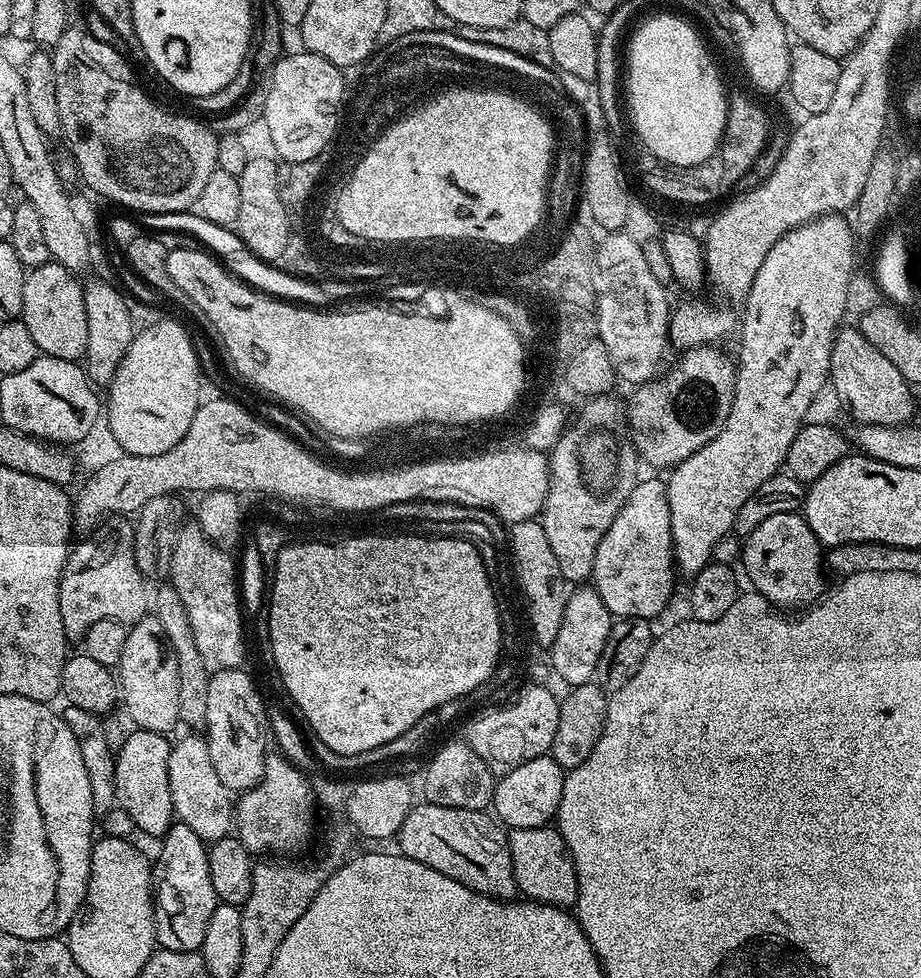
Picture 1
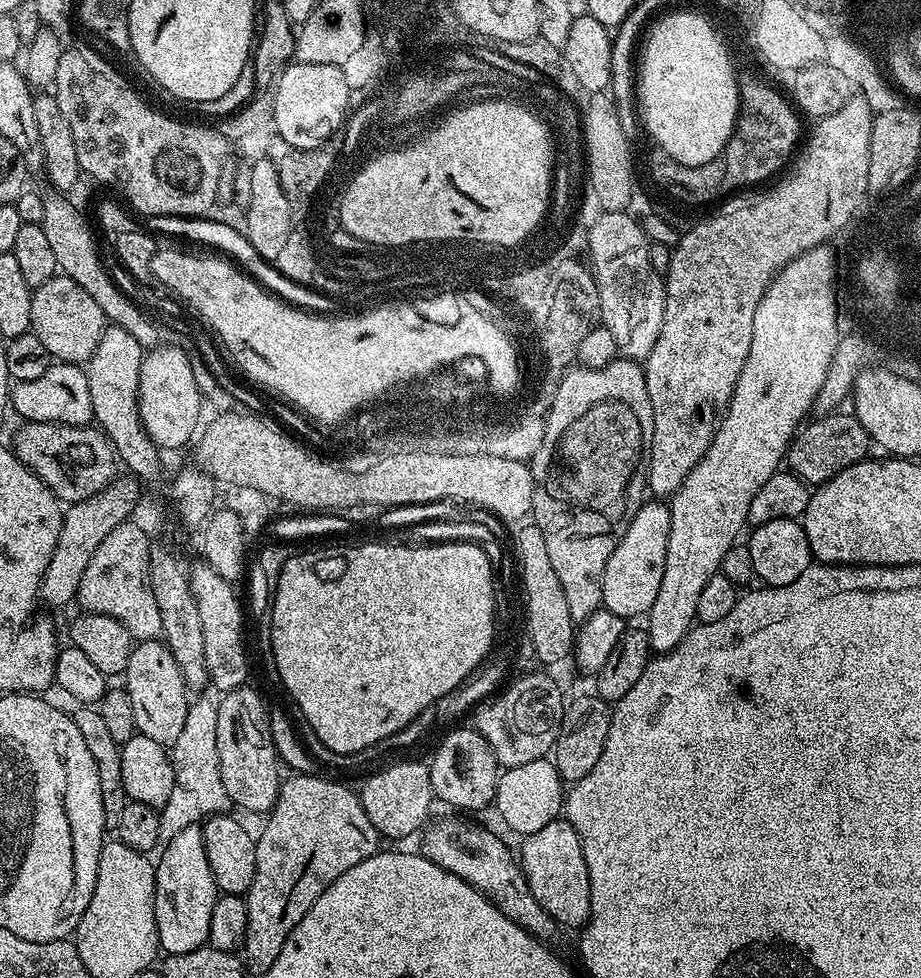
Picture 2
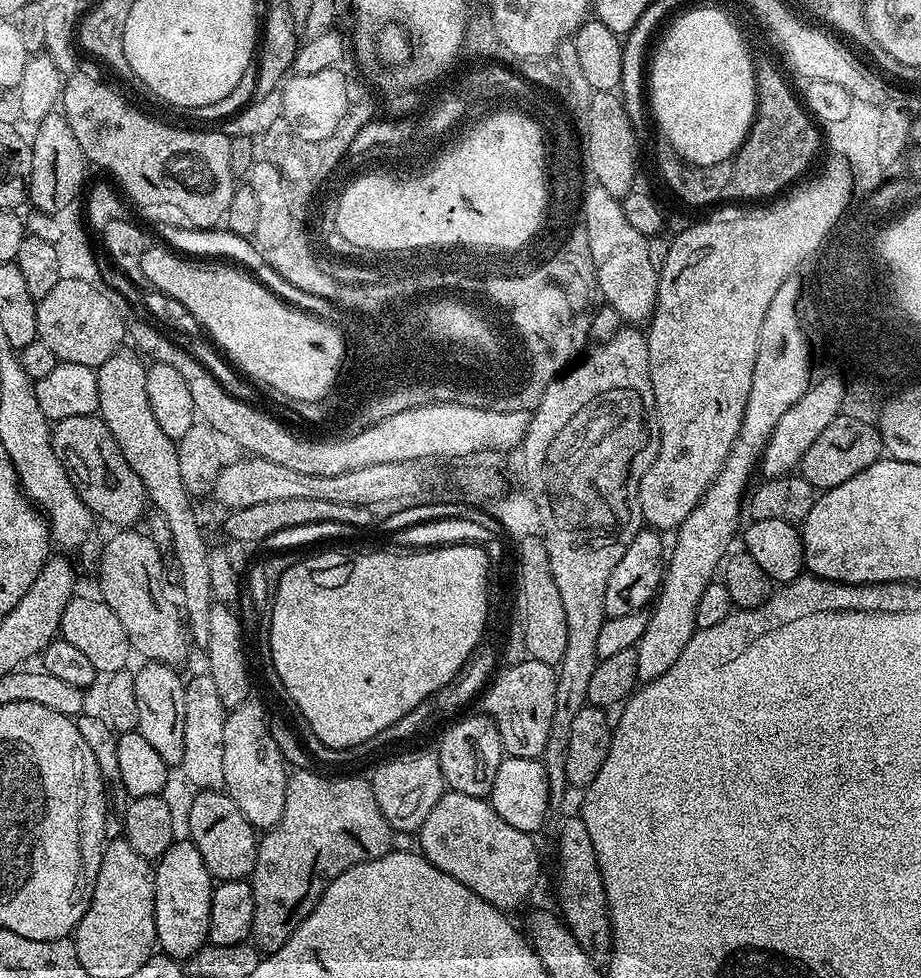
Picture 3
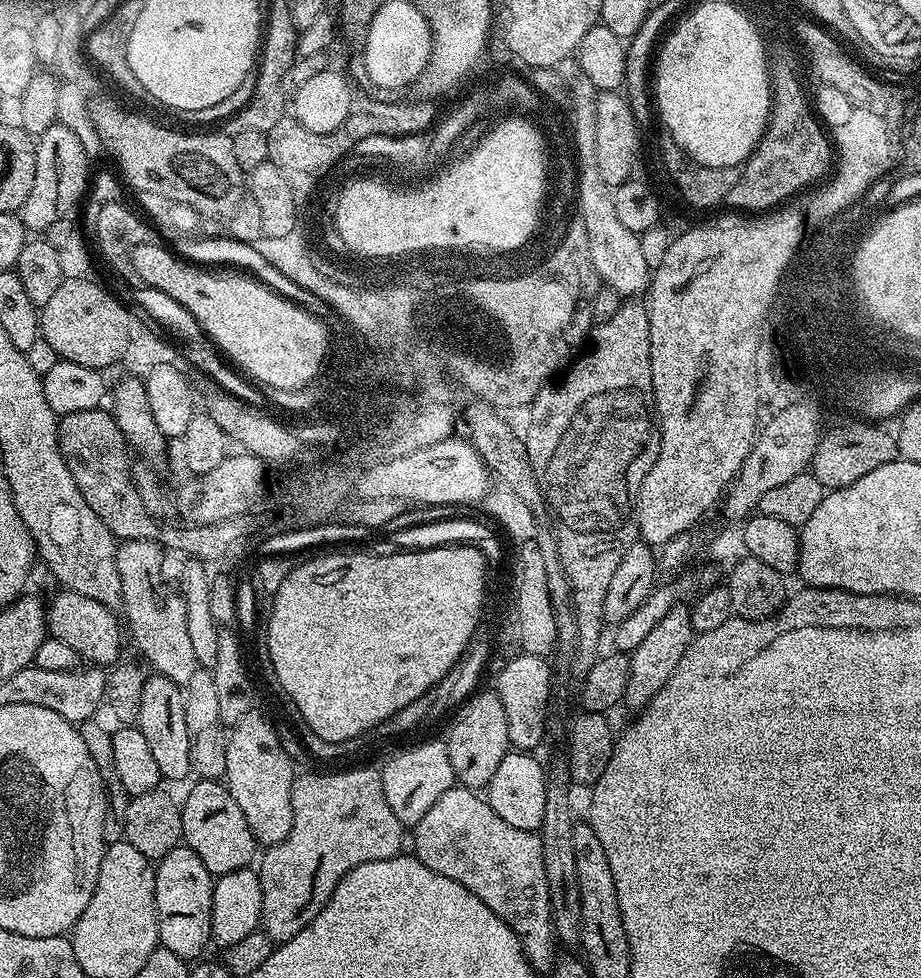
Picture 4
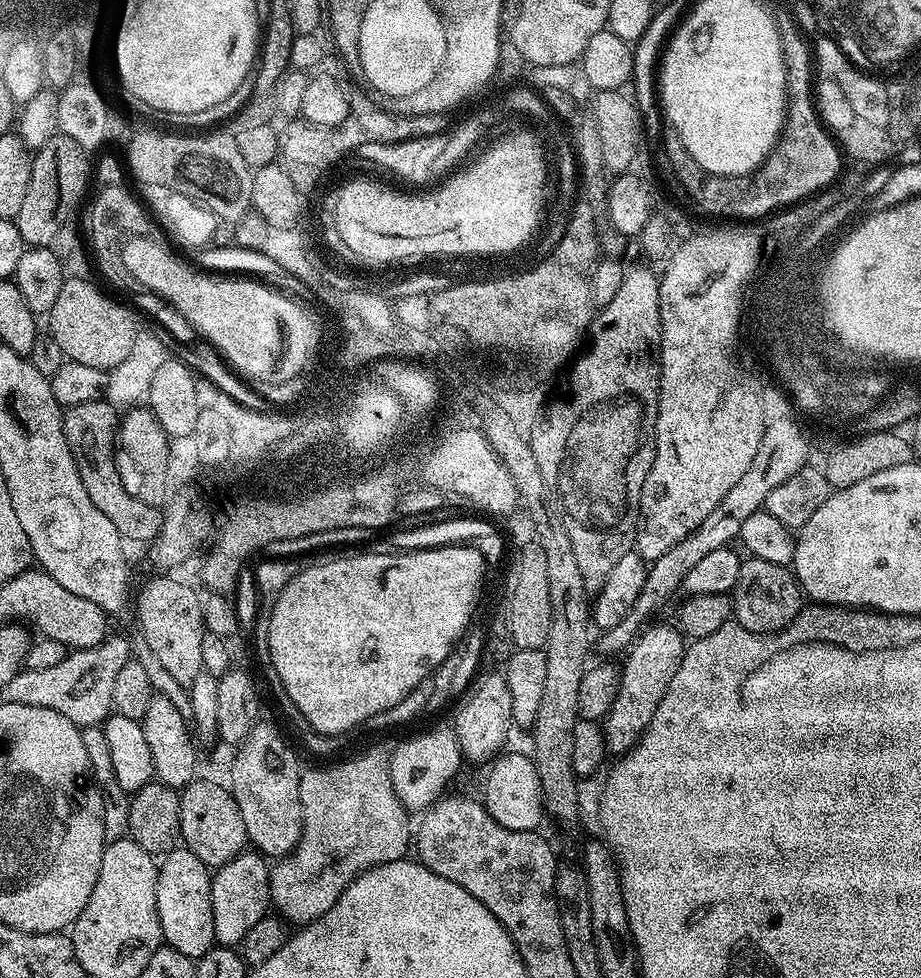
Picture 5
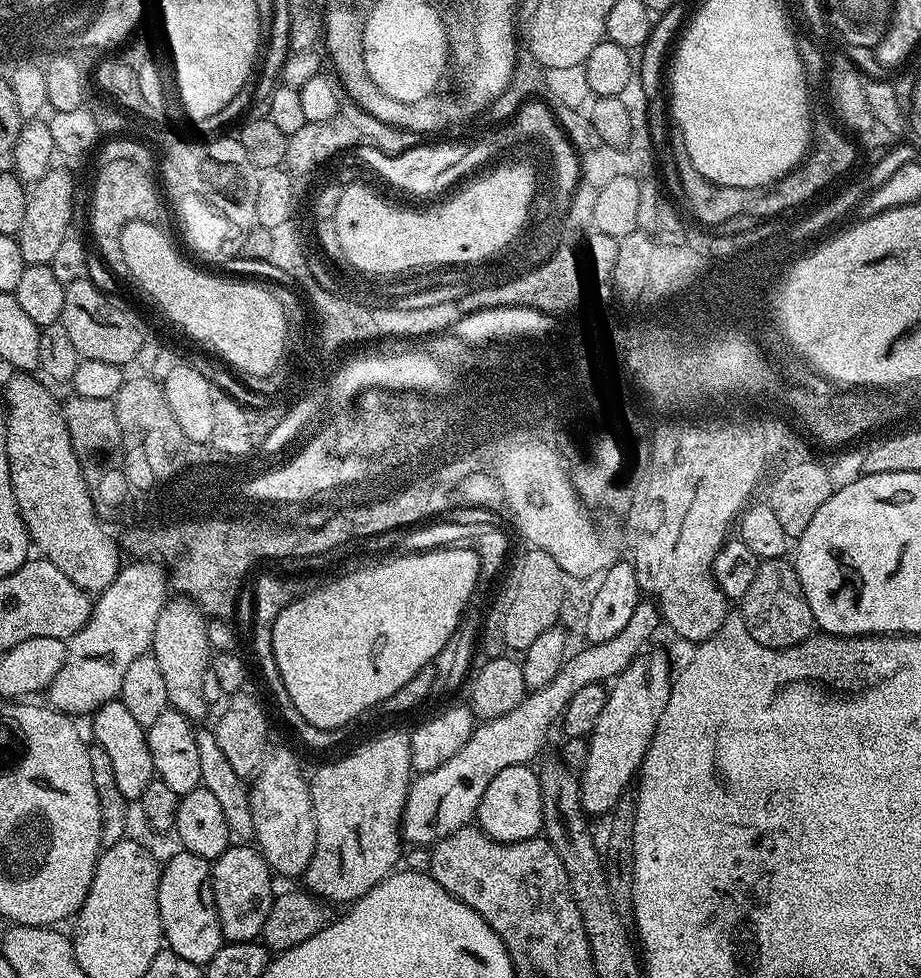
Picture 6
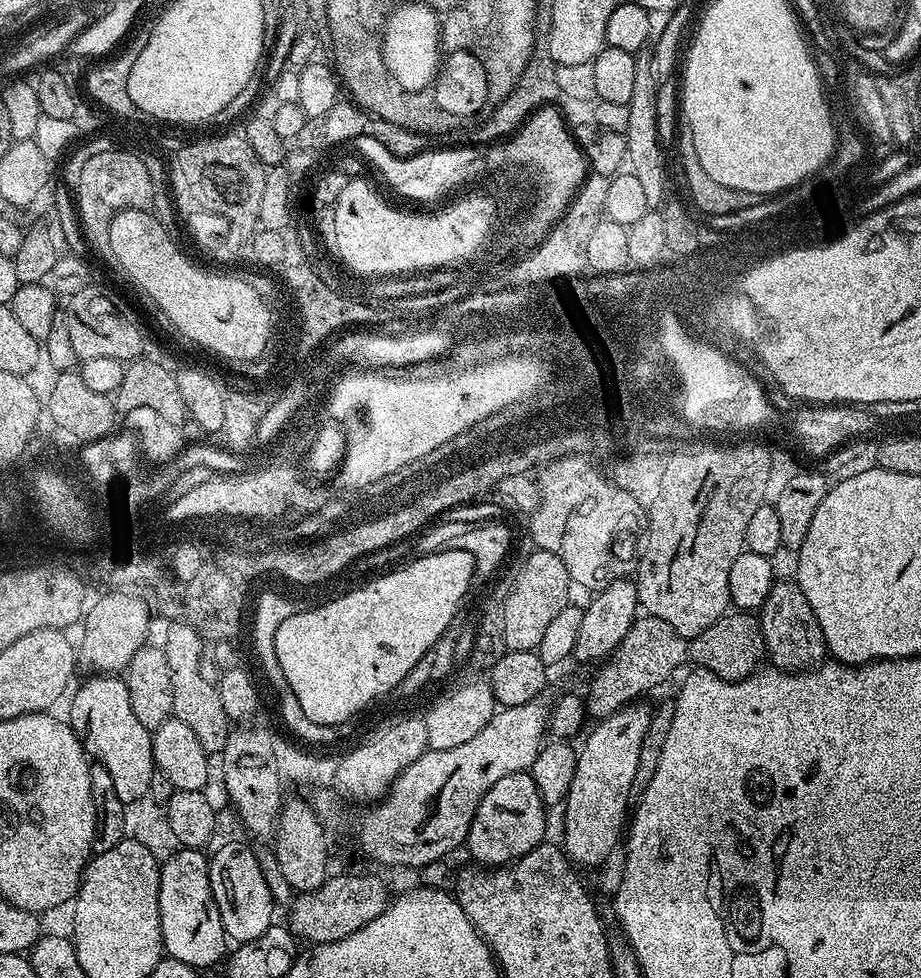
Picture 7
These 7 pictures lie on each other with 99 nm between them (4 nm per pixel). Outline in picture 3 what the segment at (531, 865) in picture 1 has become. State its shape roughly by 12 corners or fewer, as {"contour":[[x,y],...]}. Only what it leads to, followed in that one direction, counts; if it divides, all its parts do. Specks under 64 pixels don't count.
{"contour":[[572,814],[556,836],[558,915],[597,962],[612,925],[594,842]]}

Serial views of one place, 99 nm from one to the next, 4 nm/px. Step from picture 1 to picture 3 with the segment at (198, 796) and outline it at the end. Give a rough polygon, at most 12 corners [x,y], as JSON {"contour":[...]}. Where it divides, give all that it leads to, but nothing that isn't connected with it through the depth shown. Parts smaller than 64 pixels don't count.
{"contour":[[207,672],[187,679],[183,762],[221,791],[227,716]]}

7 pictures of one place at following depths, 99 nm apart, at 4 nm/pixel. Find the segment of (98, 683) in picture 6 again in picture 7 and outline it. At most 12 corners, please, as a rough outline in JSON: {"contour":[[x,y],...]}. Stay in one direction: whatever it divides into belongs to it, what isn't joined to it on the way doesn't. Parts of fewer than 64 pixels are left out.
{"contour":[[128,590],[89,607],[78,640],[88,670],[120,674],[148,636]]}

